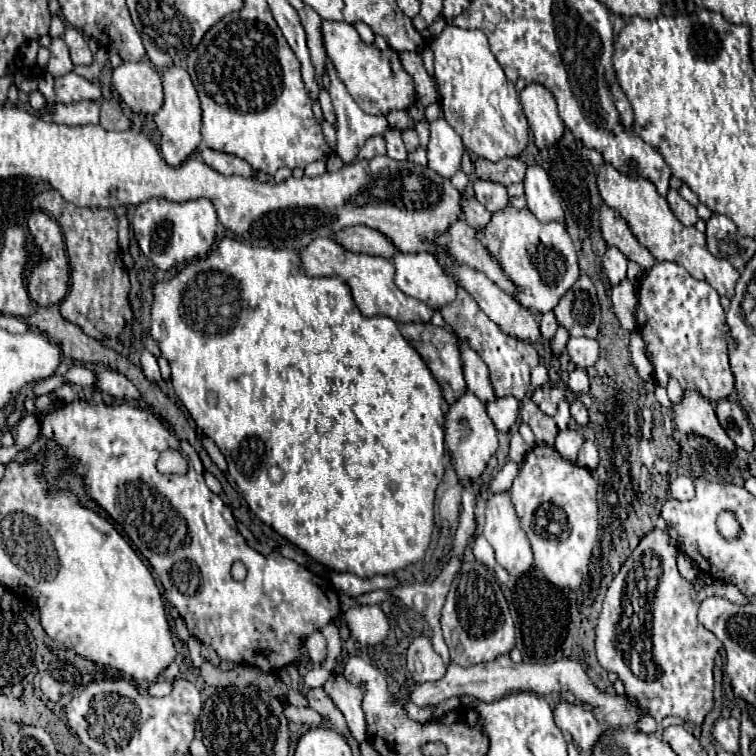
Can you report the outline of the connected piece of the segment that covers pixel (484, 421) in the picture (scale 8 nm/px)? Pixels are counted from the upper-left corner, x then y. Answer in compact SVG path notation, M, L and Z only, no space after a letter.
M470 391L462 393L448 409L444 419L444 435L446 435L446 449L452 457L452 467L464 487L474 485L480 479L480 473L486 469L488 459L498 449L498 433L492 425L490 417L486 415L484 403Z

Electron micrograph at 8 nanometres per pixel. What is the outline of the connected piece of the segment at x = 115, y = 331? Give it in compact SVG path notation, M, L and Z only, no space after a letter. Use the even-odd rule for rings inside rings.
M56 189L44 191L34 199L34 209L44 211L52 219L60 223L66 253L70 259L70 275L72 285L68 295L60 303L60 315L78 325L88 337L94 339L114 339L122 333L126 319L132 317L132 309L128 303L130 281L128 271L120 259L118 247L118 217L112 209L98 209L98 207L76 207L68 203ZM74 245L78 245L74 251Z

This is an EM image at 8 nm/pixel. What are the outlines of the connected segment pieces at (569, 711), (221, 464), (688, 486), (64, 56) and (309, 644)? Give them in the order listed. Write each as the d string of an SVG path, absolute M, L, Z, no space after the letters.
M558 697L554 705L554 721L562 731L568 731L576 745L586 753L592 751L596 739L602 735L600 723L596 723L594 715L588 709L562 697Z
M204 439L202 443L204 443L204 449L208 451L210 459L218 465L218 469L220 469L220 471L226 471L226 459L224 459L224 455L220 453L220 449L218 449L210 439Z
M676 477L672 481L672 485L670 485L670 493L678 501L688 501L688 499L692 499L696 495L696 489L694 489L692 479L688 479L688 477Z
M52 39L52 45L50 45L50 61L46 65L46 71L52 73L54 77L60 77L64 73L70 73L72 69L74 69L74 63L70 61L68 47L66 47L64 39Z
M314 631L312 635L306 637L304 641L306 645L306 651L308 651L308 657L312 659L312 663L322 663L326 659L326 639L322 637L320 631Z

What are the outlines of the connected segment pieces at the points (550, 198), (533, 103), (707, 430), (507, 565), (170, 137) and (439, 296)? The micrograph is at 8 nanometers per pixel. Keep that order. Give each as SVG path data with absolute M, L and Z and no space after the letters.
M538 165L528 167L524 187L526 187L528 209L534 213L534 217L538 221L542 221L542 223L558 221L558 223L566 225L562 199L556 193L554 185L548 179L548 173L542 167L538 167Z
M530 83L518 93L518 99L526 113L536 145L540 149L554 145L564 133L564 123L560 123L552 93L544 85Z
M694 389L684 391L684 397L680 403L672 403L672 419L680 431L708 437L720 447L734 451L734 443L732 439L728 439L728 435L720 427L712 403L706 401Z
M510 491L496 493L496 495L492 495L492 497L488 499L484 537L486 537L488 543L494 547L498 565L502 565L510 575L518 577L518 575L522 575L524 571L530 569L530 565L532 565L532 549L530 549L530 543L528 543L526 533L524 533L522 527L520 527L520 519L518 519L516 509L514 509L514 505L512 505Z
M168 67L162 71L162 85L164 85L164 105L160 111L154 113L154 123L160 131L160 153L172 165L178 167L186 157L200 145L200 125L202 125L202 111L196 89L186 69L182 67Z
M396 253L394 259L394 283L410 297L416 297L428 303L432 309L438 309L452 299L456 299L456 283L452 277L444 275L436 257L428 253L404 255Z

